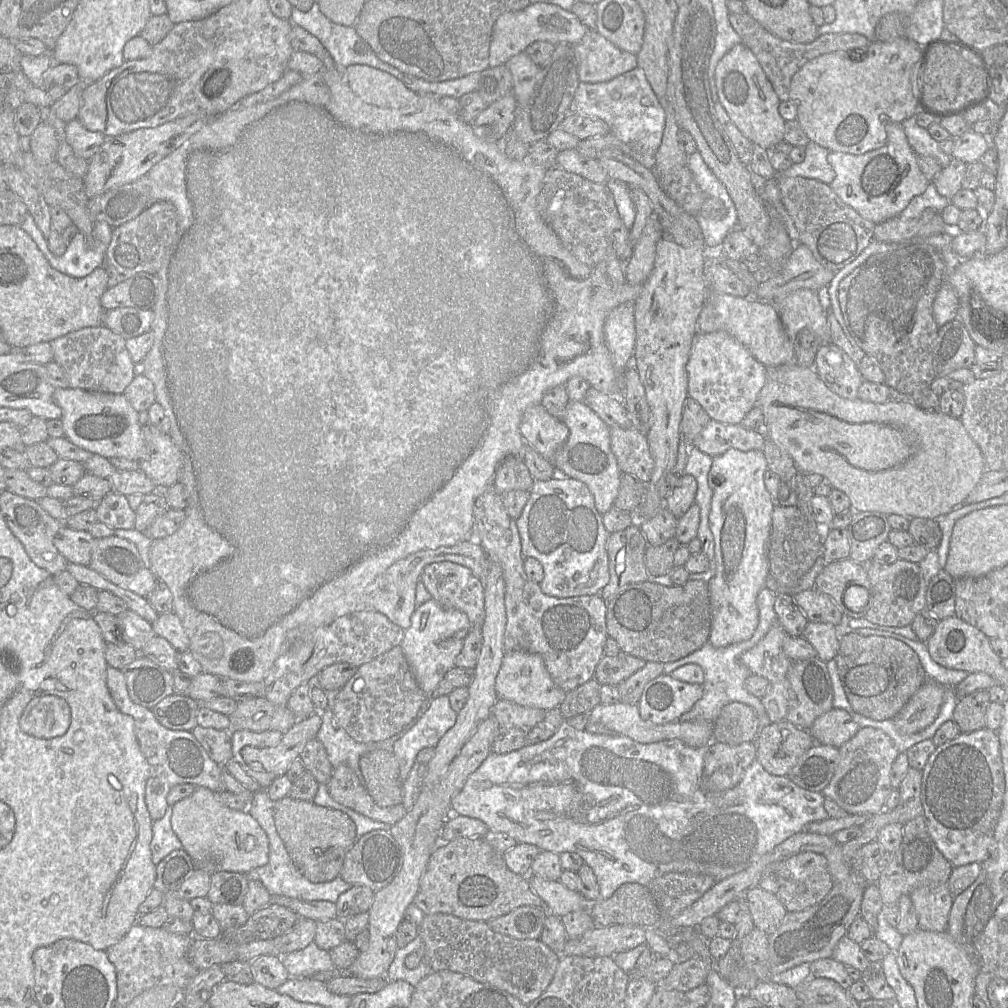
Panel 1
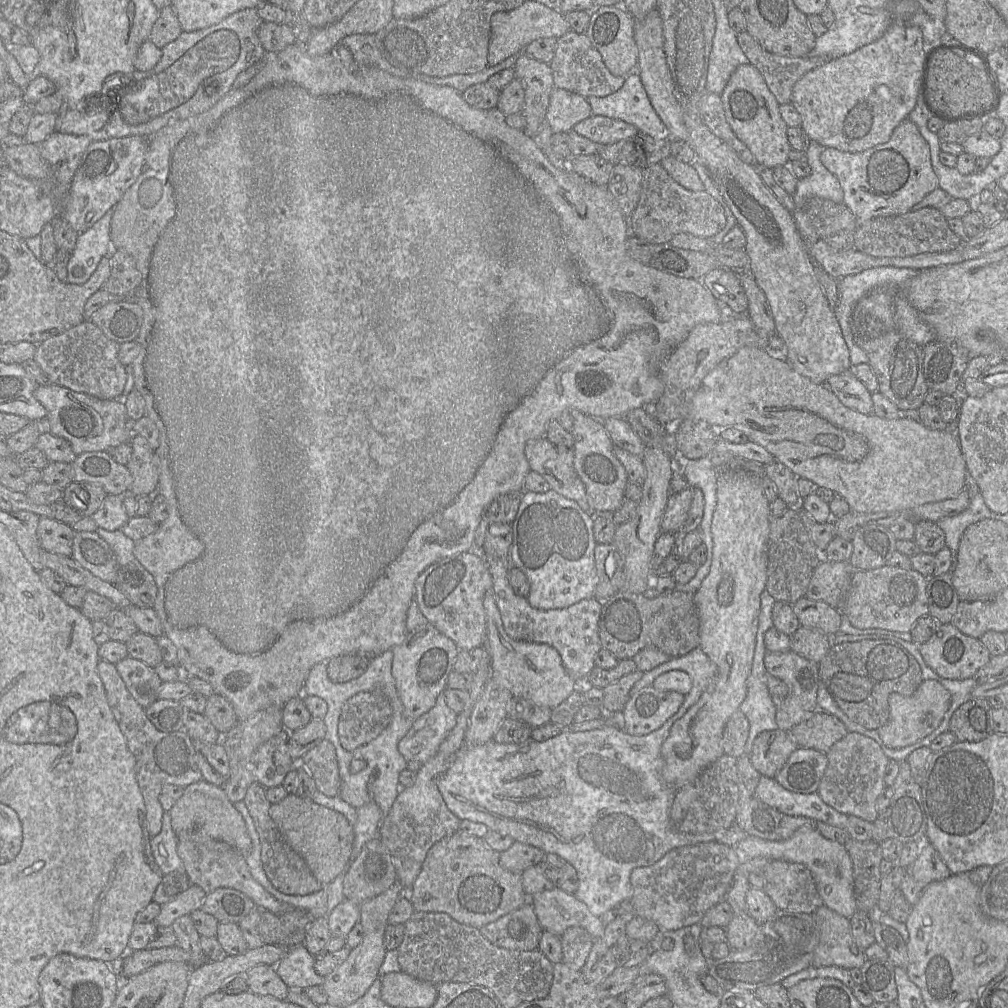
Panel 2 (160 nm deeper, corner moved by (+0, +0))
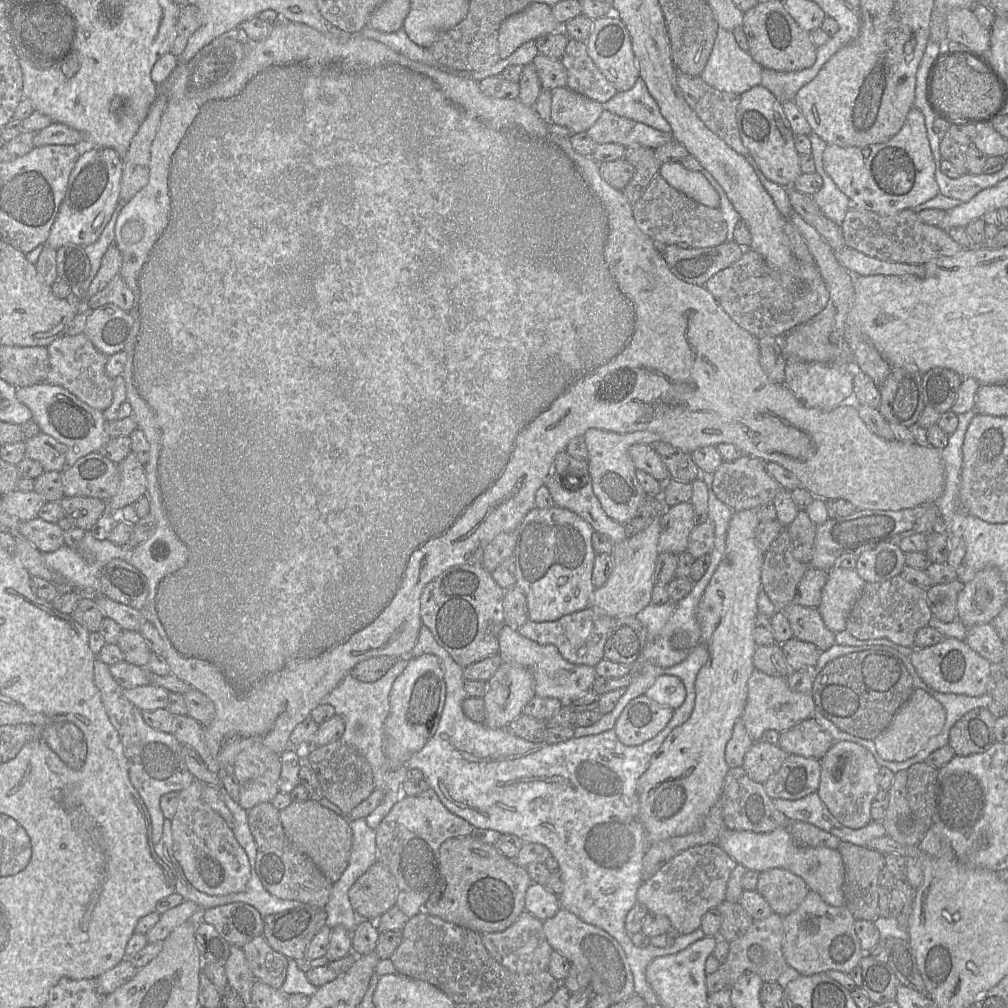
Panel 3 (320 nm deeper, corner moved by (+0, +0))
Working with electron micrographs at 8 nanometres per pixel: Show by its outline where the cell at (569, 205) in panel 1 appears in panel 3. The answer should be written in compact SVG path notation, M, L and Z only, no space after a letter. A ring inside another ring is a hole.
M733 241L706 248L682 248L672 244L666 246L662 255L677 278L705 286L712 276L733 265L744 252L745 249Z

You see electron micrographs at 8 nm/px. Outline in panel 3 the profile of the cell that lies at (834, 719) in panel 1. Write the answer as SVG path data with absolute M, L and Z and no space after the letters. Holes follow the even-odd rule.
M814 717L807 718L794 727L781 732L778 746L788 755L798 755L821 760L834 739Z

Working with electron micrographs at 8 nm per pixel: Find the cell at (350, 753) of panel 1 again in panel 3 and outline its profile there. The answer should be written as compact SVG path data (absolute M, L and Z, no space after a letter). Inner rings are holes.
M407 657L398 658L381 678L373 682L363 682L348 674L324 699L324 702L334 707L335 714L344 720L345 730L340 740L367 759L372 769L374 788L384 793L382 802L365 818L367 825L374 830L394 804L401 799L402 784L406 780L408 770L407 762L398 769L391 769L383 752L384 722L390 708L389 694L394 680L403 672L407 664Z

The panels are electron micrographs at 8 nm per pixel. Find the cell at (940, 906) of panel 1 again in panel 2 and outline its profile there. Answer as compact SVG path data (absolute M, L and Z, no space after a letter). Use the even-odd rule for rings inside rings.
M924 839L921 842L921 852L910 866L910 874L924 888L933 881L946 879L951 872L933 845Z

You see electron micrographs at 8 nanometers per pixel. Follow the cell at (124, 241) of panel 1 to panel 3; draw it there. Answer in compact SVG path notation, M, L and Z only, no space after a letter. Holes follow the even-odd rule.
M119 274L114 276L99 293L90 299L85 298L84 307L97 309L106 304L114 304L130 314L131 309L135 306L135 295Z

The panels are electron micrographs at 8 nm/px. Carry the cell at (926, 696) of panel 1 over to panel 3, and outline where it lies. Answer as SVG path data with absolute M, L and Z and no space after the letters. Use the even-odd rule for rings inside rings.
M914 689L909 699L897 711L887 729L873 741L878 754L885 760L901 762L916 755L942 729L945 709L922 689Z

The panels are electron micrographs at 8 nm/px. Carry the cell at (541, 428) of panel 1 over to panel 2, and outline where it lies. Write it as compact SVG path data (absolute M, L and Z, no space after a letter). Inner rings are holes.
M546 437L529 440L525 447L531 470L539 473L551 489L574 500L584 511L595 514L589 505L585 485L574 468L574 451L555 446Z

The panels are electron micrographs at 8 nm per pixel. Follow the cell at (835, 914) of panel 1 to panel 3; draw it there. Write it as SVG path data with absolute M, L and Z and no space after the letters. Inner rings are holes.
M772 913L763 920L754 921L742 936L729 943L727 957L718 970L706 975L705 984L708 995L725 988L731 988L738 978L746 972L757 974L764 982L776 982L778 977L789 967L782 951L783 938L782 916Z

